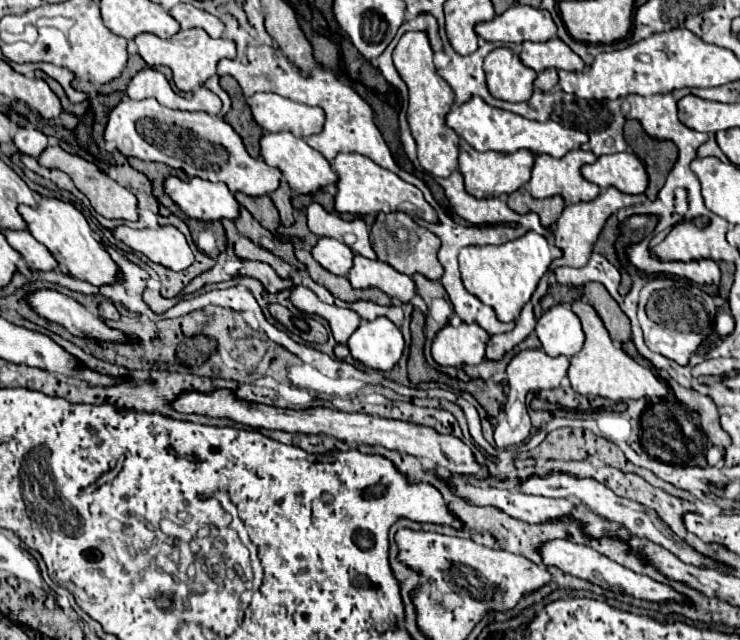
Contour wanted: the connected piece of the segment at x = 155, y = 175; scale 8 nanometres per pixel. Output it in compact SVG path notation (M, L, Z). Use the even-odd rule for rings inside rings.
M128 158L128 162L132 164L132 168L136 168L138 172L144 172L150 180L152 180L152 186L154 186L154 192L156 192L156 198L164 204L164 206L172 206L172 198L164 192L164 180L168 176L178 176L182 178L184 172L180 170L174 170L174 168L168 168L166 164L156 164L156 162L144 162L144 160L138 160L138 158Z

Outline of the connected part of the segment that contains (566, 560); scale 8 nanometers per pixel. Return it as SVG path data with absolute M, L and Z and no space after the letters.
M568 538L548 540L548 542L544 542L544 544L538 546L538 552L540 552L540 556L542 556L542 560L544 560L546 566L556 566L556 568L560 568L566 574L584 578L584 580L594 582L594 584L598 584L602 588L612 590L612 592L622 592L622 594L644 598L644 600L650 600L650 602L666 602L666 600L686 602L686 598L680 596L676 590L672 590L668 584L660 584L660 582L654 582L648 576L640 576L640 574L636 574L636 572L632 572L632 570L628 570L628 568L612 562L610 558L606 558L600 552L596 552L594 548L570 542Z

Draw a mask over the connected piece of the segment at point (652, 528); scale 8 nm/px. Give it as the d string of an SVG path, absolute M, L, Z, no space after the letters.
M550 474L546 478L538 478L538 476L532 476L528 478L526 482L520 484L520 488L524 494L536 494L536 496L552 496L552 498L568 498L568 500L580 500L584 504L588 504L588 508L592 508L594 512L600 512L600 516L608 518L608 520L616 520L620 524L624 524L630 532L636 532L636 536L648 536L648 540L664 546L668 552L672 552L674 556L678 556L680 560L684 560L686 564L694 564L694 566L716 566L712 564L712 560L708 560L706 556L702 556L700 552L696 552L694 548L690 548L682 538L678 538L660 518L654 510L642 506L642 504L636 504L632 500L626 500L626 498L620 498L616 496L612 490L608 490L604 484L592 480L592 478L574 478L574 476L568 476L568 474Z

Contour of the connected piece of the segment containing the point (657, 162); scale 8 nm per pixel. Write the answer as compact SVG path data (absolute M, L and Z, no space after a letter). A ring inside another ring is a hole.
M628 120L624 124L624 138L628 146L634 150L634 154L640 160L644 160L644 166L648 168L648 178L650 178L646 196L650 200L656 200L660 188L666 182L668 172L676 164L676 158L678 158L676 144L670 140L660 142L656 138L650 138L638 120Z

